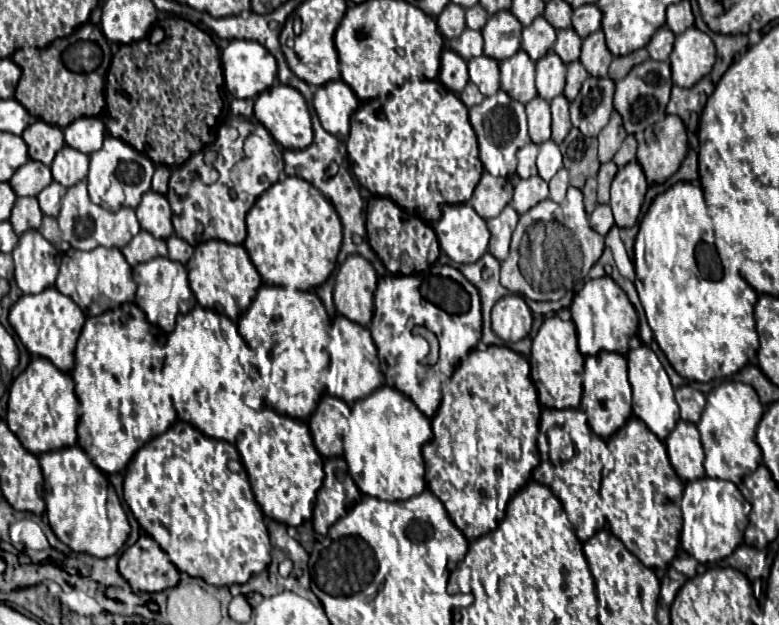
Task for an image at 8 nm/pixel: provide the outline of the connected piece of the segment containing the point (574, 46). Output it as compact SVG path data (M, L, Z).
M573 28L559 30L553 50L565 64L575 62L575 60L579 60L579 54L581 54L581 38L577 36L577 32Z

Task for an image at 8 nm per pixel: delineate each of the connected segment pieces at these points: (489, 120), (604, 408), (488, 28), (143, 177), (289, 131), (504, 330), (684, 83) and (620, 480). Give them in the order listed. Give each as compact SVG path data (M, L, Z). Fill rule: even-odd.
M503 90L493 94L491 98L485 98L479 106L469 108L469 122L477 134L479 142L479 160L483 162L485 170L493 176L511 176L517 168L517 136L521 122L527 122L525 118L525 106L521 102L511 100Z
M595 354L585 358L583 372L583 400L579 406L587 418L591 430L599 438L609 438L631 416L631 386L627 380L627 360L621 354Z
M511 12L493 14L481 30L485 40L483 54L497 62L511 58L521 48L521 32L523 26Z
M105 136L103 148L93 152L89 158L91 158L91 162L89 162L87 184L89 184L89 196L91 196L93 204L101 204L101 196L109 188L109 174L115 174L115 178L123 184L125 206L129 206L129 208L137 208L137 204L141 202L141 196L151 190L151 178L155 172L155 164L149 158L143 158L143 154L139 154L133 146L127 146L123 140Z
M277 84L277 86L271 86L271 90L265 90L263 94L259 94L259 98L255 100L255 118L259 124L263 124L269 130L273 140L283 148L289 148L289 150L307 148L313 140L307 102L297 90L291 90L291 86Z
M507 294L501 298L491 312L493 332L505 342L519 342L531 332L533 314L527 302L517 294Z
M691 26L675 38L669 62L673 84L679 88L691 88L711 72L715 64L715 44L705 32Z
M631 418L617 434L613 434L607 440L607 448L613 464L603 468L601 500L609 528L645 566L663 572L679 548L683 518L675 502L679 502L685 484L675 474L665 444L661 444L661 440L639 418ZM665 500L671 500L671 532L667 524L669 502L665 506Z

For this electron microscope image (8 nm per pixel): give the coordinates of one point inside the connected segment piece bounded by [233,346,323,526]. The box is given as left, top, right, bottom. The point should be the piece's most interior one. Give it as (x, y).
(285, 471)

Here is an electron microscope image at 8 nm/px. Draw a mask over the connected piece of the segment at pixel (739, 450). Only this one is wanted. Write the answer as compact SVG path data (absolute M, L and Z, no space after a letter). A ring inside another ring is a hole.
M723 382L707 396L707 406L697 424L705 453L704 468L709 478L731 480L741 484L745 476L753 474L761 462L761 452L755 442L755 430L763 416L763 404L755 390L743 382Z

